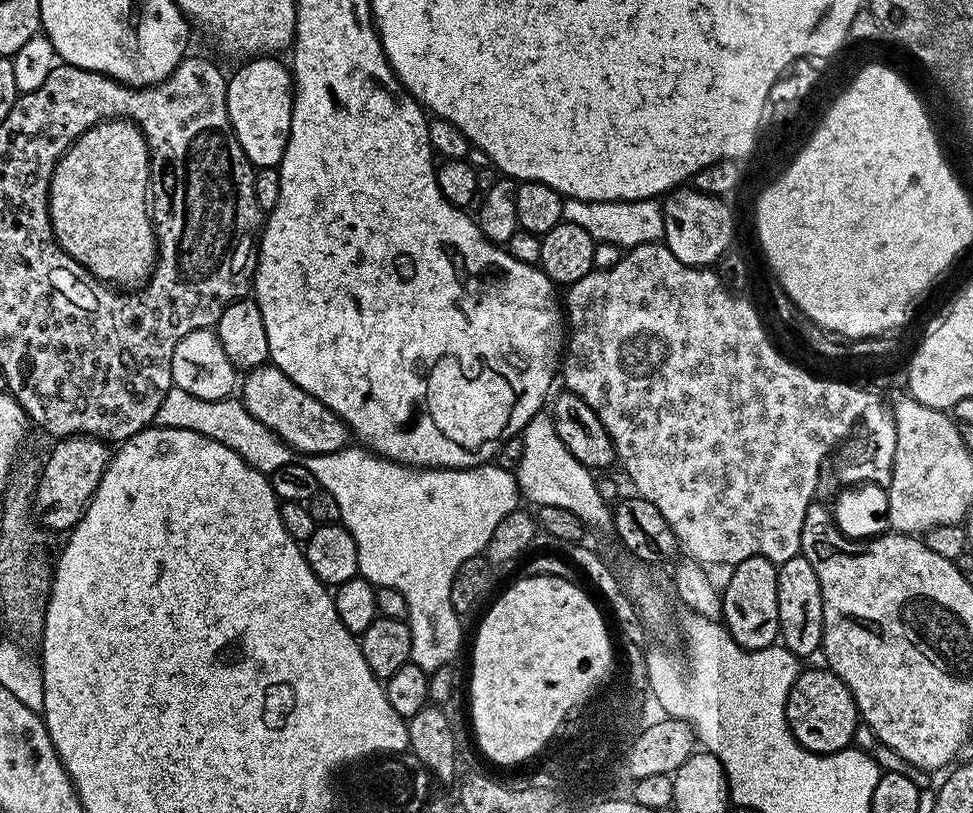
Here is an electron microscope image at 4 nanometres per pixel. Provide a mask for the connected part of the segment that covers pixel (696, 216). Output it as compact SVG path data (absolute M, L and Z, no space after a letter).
M681 186L665 195L664 205L664 238L670 254L678 262L692 268L708 268L715 265L733 247L732 235L736 228L732 225L732 212L724 205L719 196L708 196L697 192L691 186Z

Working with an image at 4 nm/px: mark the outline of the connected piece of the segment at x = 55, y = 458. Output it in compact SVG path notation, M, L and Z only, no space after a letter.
M66 436L53 444L56 445L48 461L39 471L40 484L36 487L34 508L43 527L56 534L67 534L87 510L94 490L98 490L98 482L102 482L102 474L110 459L110 448L105 441L97 440L95 436Z

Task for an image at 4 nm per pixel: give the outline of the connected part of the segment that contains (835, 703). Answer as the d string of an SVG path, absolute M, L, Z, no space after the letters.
M805 667L800 677L790 686L790 694L786 698L784 713L792 736L803 748L825 756L831 752L840 752L849 747L856 736L856 724L861 723L860 712L856 708L850 690L827 667Z

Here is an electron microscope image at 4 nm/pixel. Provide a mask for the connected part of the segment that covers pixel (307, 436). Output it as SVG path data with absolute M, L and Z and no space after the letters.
M261 366L251 369L245 376L248 376L242 380L242 401L245 410L263 426L275 432L297 453L313 456L349 447L350 433L342 418L338 418L338 414L334 414L334 410L327 408L321 400L306 394L302 386L290 382L290 378L282 374L282 370L274 366Z

